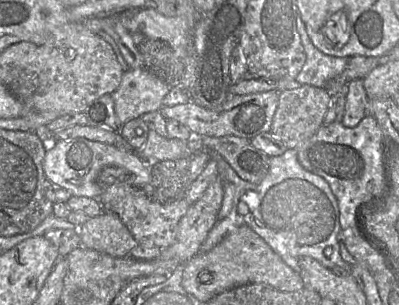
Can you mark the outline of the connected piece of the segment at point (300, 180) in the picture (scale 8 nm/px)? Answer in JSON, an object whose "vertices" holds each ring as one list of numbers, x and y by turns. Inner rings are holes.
{"vertices":[[287,149,280,156,270,157,269,172,259,184,243,180,221,155,209,153,210,159,217,162,218,176,224,183,234,184,235,194,229,215,218,220,210,230,199,253,212,250,232,231,247,225,297,273,300,272,299,258,303,256,312,257,328,269,334,266,352,269,352,265,340,255,337,236,342,229,337,199,324,178,302,167,296,149],[241,202,249,207,249,212,245,215,238,212]]}

